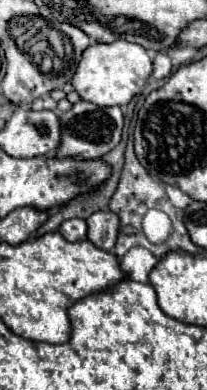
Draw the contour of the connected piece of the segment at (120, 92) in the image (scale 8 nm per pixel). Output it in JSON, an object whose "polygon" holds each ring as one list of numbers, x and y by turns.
{"polygon":[[114,40,110,44,94,42,82,52,82,58,72,76,72,86,82,100,94,102,96,106,126,106,148,82,150,72,152,60,142,46,126,40]]}

